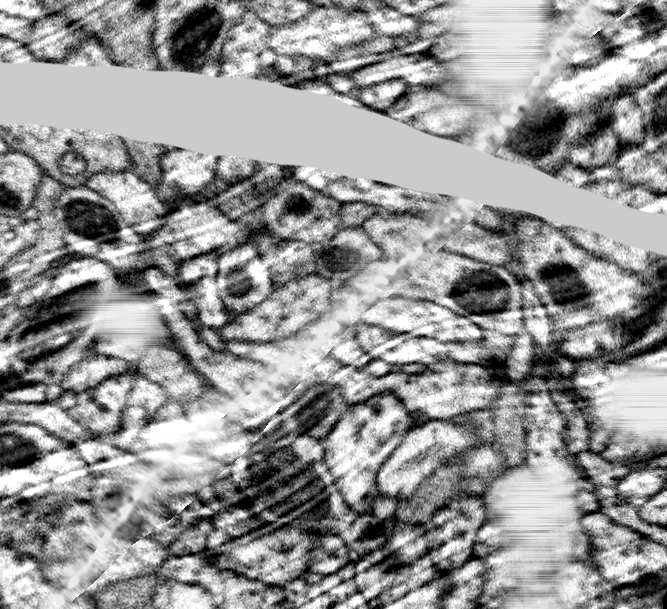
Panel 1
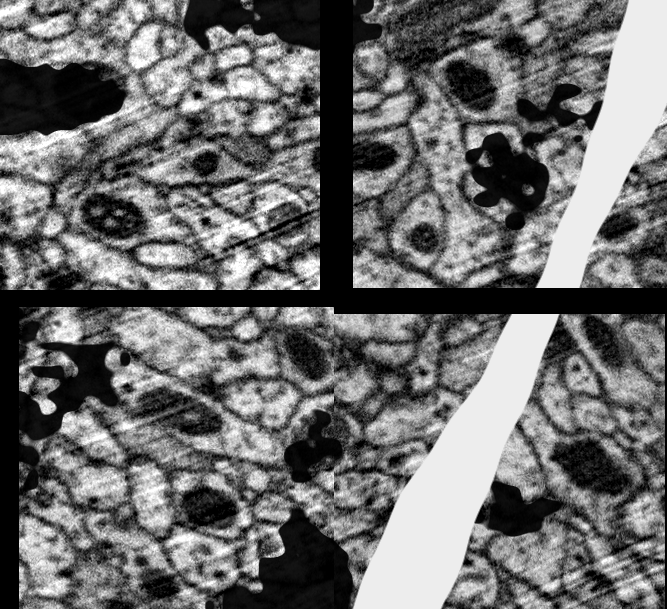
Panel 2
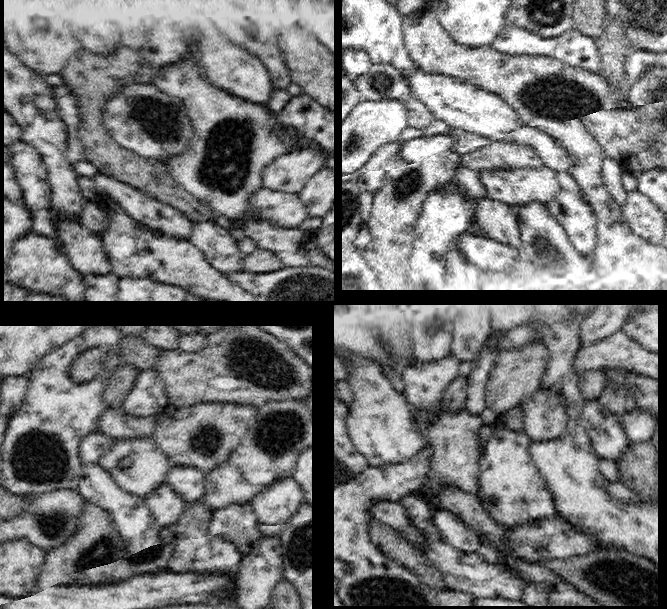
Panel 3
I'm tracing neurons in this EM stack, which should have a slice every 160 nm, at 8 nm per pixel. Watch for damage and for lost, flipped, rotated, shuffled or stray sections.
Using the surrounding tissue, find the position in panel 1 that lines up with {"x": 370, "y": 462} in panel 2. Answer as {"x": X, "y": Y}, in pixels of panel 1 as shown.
{"x": 221, "y": 503}

